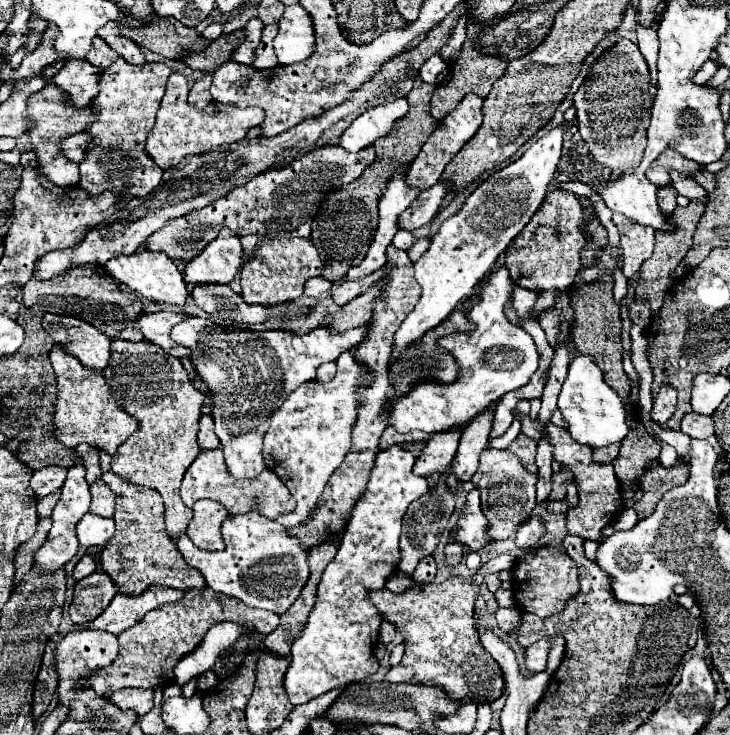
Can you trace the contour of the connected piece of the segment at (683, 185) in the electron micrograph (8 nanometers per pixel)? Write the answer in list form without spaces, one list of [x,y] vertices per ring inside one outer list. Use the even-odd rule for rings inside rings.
[[[671,173],[671,183],[679,191],[679,195],[683,195],[687,199],[701,199],[703,203],[707,203],[707,191],[695,179],[683,177],[679,173]]]

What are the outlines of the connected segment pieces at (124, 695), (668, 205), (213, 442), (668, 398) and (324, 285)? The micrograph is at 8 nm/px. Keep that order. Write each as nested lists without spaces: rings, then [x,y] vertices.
[[[121,689],[111,695],[111,701],[119,709],[133,709],[141,717],[153,709],[153,689]]]
[[[673,187],[659,189],[657,195],[659,195],[659,205],[661,205],[661,209],[663,209],[667,215],[671,215],[671,213],[675,211],[675,207],[677,207],[677,203],[675,203],[675,197],[677,197],[675,189],[673,189]]]
[[[203,415],[201,417],[201,429],[199,429],[199,435],[197,435],[197,443],[205,451],[221,447],[219,439],[215,437],[215,431],[213,431],[213,417],[211,415]]]
[[[661,387],[659,395],[653,399],[651,419],[655,423],[665,423],[673,413],[677,405],[677,391],[673,387]]]
[[[313,277],[305,283],[305,295],[311,295],[311,297],[319,297],[321,293],[327,293],[329,289],[333,287],[331,281],[323,279],[323,277]]]

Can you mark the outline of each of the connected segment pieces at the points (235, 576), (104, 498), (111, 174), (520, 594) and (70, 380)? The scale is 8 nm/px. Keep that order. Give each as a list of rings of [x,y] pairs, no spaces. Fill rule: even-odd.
[[[257,511],[229,515],[223,521],[221,535],[225,541],[223,551],[201,551],[185,533],[181,533],[175,543],[183,559],[203,573],[207,587],[223,595],[231,595],[249,607],[283,615],[297,601],[309,579],[309,549],[303,549],[303,543],[289,535],[283,525],[263,517]]]
[[[95,481],[91,485],[91,513],[97,513],[101,517],[113,517],[115,511],[115,493],[111,493],[111,489],[103,483],[103,481]]]
[[[121,57],[101,73],[101,91],[91,103],[99,121],[89,125],[93,145],[87,151],[87,157],[79,163],[79,187],[87,193],[99,195],[103,191],[117,191],[127,197],[145,197],[155,185],[159,185],[163,171],[145,153],[145,141],[155,125],[155,115],[165,95],[169,75],[171,69],[165,63],[131,65]]]
[[[531,515],[515,535],[515,543],[525,553],[519,555],[517,563],[511,569],[511,583],[513,583],[513,595],[515,603],[523,613],[533,613],[541,619],[553,617],[555,613],[561,613],[567,605],[567,601],[579,593],[579,567],[571,557],[567,557],[563,551],[547,545],[539,545],[539,539],[545,535],[541,515]]]
[[[53,345],[49,353],[49,361],[57,375],[55,437],[67,447],[89,443],[99,451],[115,455],[117,447],[123,445],[139,429],[139,421],[117,405],[103,373],[95,373],[95,369],[87,369],[79,359],[65,353],[61,345]]]

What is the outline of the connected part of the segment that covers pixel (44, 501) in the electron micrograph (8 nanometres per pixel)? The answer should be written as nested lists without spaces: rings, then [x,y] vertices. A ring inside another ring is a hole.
[[[55,491],[55,493],[47,495],[47,497],[41,497],[41,499],[37,501],[37,511],[39,511],[39,517],[49,517],[57,501],[59,501],[59,491]]]

